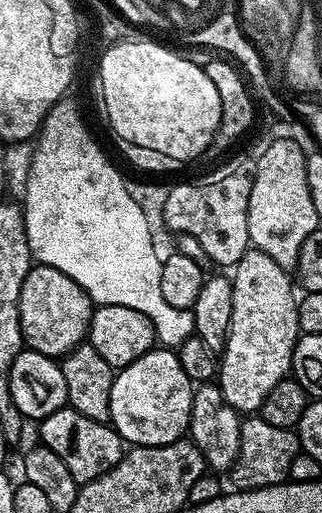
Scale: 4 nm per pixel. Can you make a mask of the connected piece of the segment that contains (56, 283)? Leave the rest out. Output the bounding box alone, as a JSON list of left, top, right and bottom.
[20,265,94,359]

